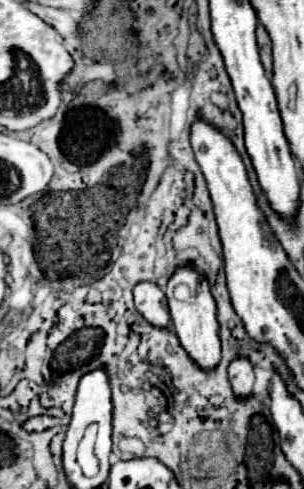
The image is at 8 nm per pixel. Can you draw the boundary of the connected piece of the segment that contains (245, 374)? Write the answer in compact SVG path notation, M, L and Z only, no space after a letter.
M239 355L229 363L229 381L233 385L235 395L247 397L253 393L253 365L245 355Z

